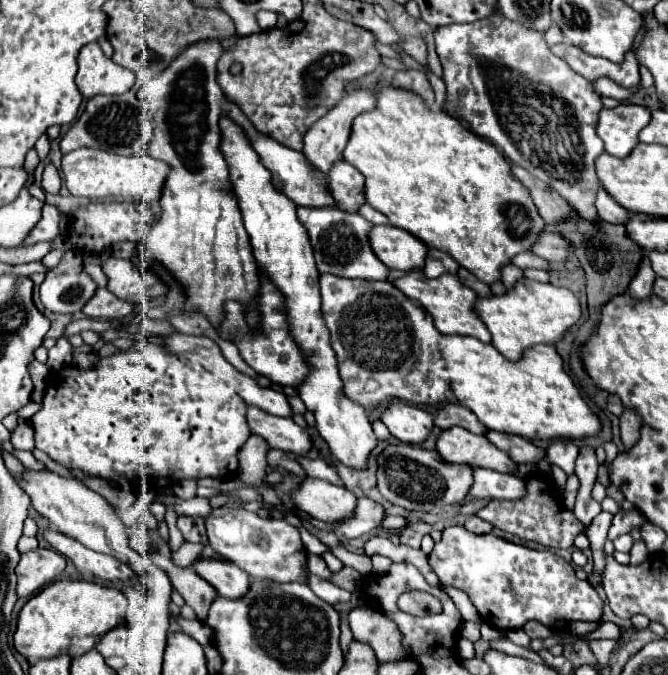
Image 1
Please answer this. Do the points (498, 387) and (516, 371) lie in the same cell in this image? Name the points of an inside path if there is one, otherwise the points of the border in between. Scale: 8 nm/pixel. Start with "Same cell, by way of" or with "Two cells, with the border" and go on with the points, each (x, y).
Same cell, by way of (509, 379)

